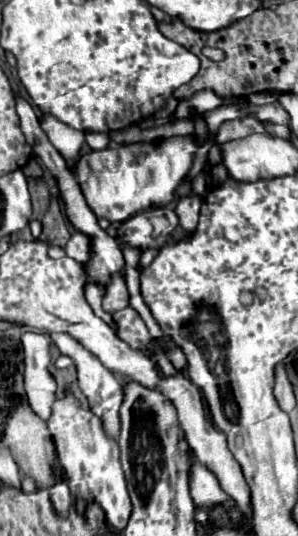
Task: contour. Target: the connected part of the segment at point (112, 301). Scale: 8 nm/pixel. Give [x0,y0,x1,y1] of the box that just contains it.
[102,268,130,314]

